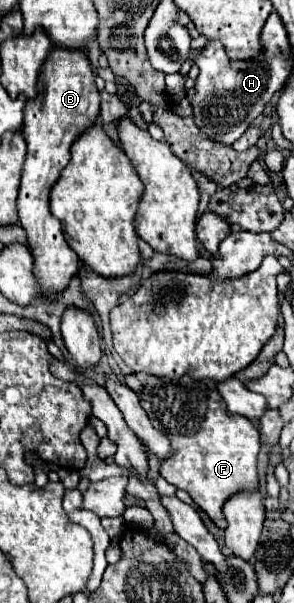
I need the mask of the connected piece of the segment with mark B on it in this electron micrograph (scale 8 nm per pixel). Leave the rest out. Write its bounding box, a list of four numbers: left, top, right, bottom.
[19,47,99,295]

